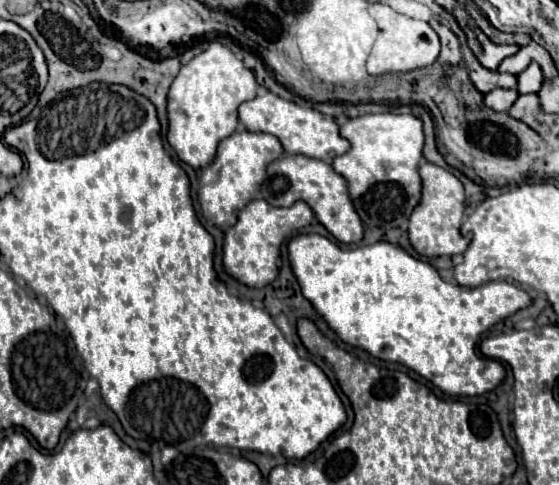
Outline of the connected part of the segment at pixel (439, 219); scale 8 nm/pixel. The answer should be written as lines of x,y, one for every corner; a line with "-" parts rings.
422,161
418,165
422,177
422,199
414,207
408,225
408,239
412,247
422,257
442,257
442,255
460,255
468,247
468,239
460,235
460,223
464,215
464,187
462,183
446,169

